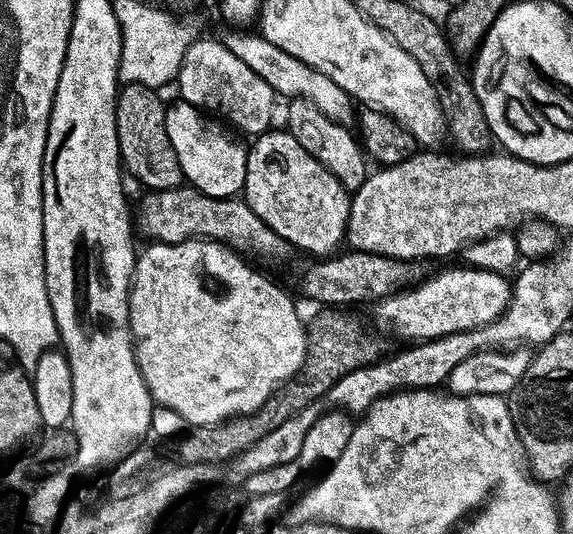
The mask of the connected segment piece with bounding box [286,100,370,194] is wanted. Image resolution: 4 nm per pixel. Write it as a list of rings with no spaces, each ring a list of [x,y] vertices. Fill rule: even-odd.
[[[294,100],[287,106],[289,108],[286,130],[296,139],[298,146],[302,146],[306,154],[318,158],[318,162],[322,162],[322,166],[326,166],[326,170],[330,170],[330,174],[334,174],[334,178],[342,182],[342,186],[349,194],[360,192],[362,186],[366,186],[370,175],[370,161],[357,133],[351,127],[328,118],[310,101]]]

